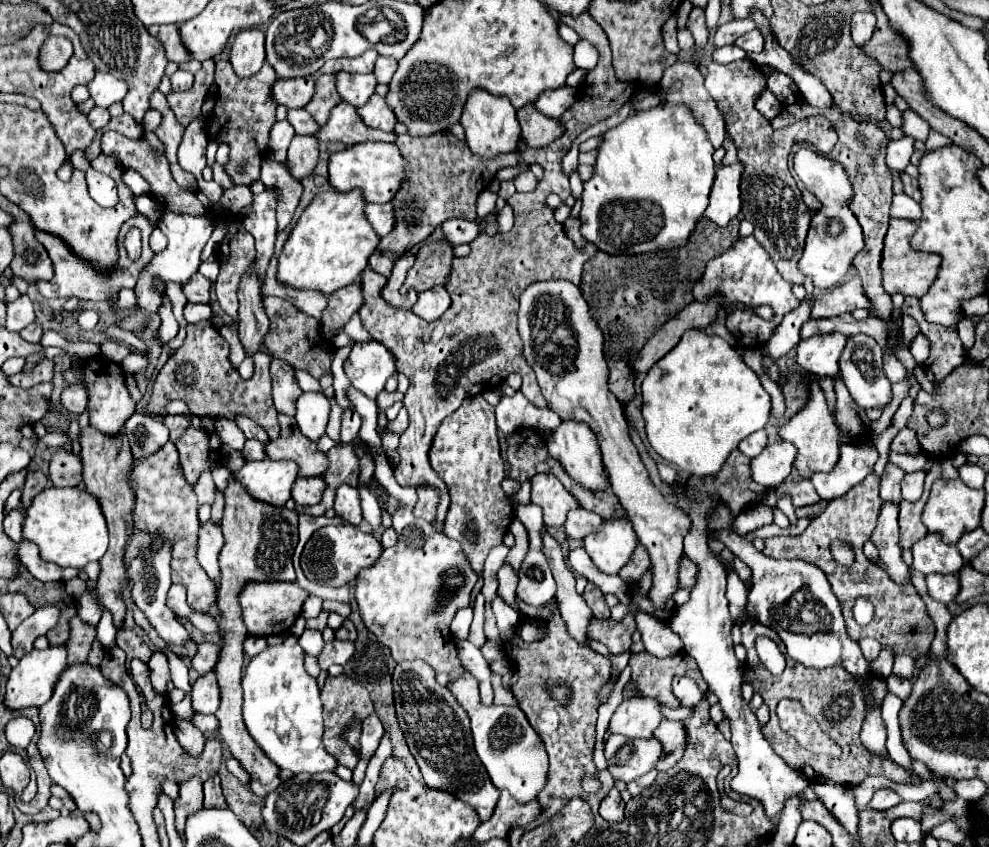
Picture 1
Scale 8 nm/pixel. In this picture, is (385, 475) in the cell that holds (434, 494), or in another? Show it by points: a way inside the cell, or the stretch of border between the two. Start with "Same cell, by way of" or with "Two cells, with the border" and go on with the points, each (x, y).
Two cells, with the border (416, 488), (418, 501), (414, 505), (414, 517), (425, 519), (434, 524)

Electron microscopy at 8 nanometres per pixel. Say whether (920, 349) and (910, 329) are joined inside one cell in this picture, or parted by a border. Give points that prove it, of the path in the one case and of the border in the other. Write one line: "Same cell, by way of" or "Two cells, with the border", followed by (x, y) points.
Two cells, with the border (909, 349), (910, 345), (912, 345), (912, 341), (916, 339), (916, 335), (918, 335), (918, 333), (921, 332)

